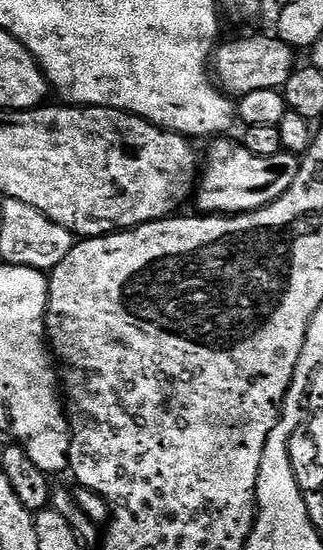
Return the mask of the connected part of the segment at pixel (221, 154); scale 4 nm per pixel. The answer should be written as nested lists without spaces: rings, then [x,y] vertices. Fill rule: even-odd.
[[[217,137],[210,143],[213,144],[209,147],[209,164],[205,172],[203,167],[195,187],[195,200],[205,213],[240,215],[243,211],[257,211],[266,207],[287,193],[287,189],[291,189],[301,168],[301,160],[296,154],[259,157],[240,142],[232,143],[229,137]]]

